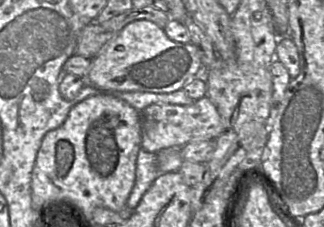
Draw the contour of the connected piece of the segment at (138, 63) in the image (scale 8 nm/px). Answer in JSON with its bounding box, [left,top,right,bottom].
[86,20,206,93]

